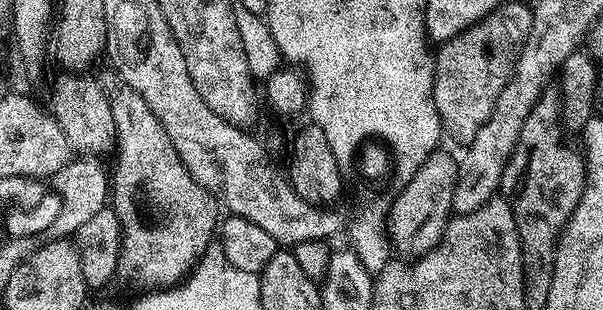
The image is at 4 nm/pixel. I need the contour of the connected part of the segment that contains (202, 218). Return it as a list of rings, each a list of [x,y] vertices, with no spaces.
[[[121,82],[115,83],[115,85],[114,89],[112,87],[109,89],[108,95],[112,106],[112,122],[116,126],[116,157],[118,156],[118,165],[115,166],[114,172],[112,168],[112,207],[122,227],[122,249],[118,259],[117,279],[123,280],[130,288],[146,288],[142,290],[173,288],[175,284],[181,284],[187,276],[193,273],[195,264],[206,253],[207,246],[215,239],[220,228],[220,215],[218,216],[220,205],[214,195],[208,190],[204,190],[204,186],[200,186],[190,177],[184,162],[180,162],[180,154],[176,154],[176,146],[172,146],[172,138],[168,138],[164,126],[160,126],[160,118],[156,118],[156,114],[152,114],[152,110],[148,110],[148,102],[144,102],[144,98],[140,98],[140,94],[136,94],[136,90],[132,90],[132,86]]]

